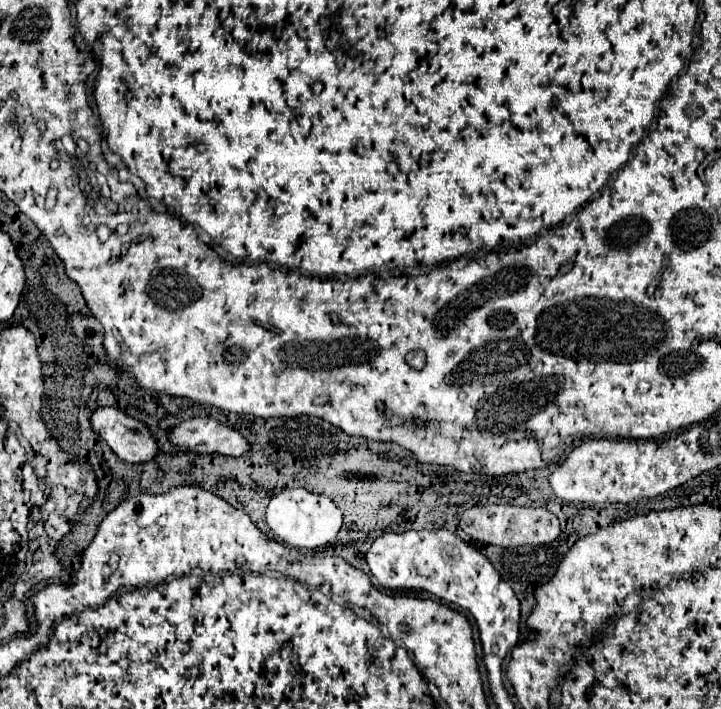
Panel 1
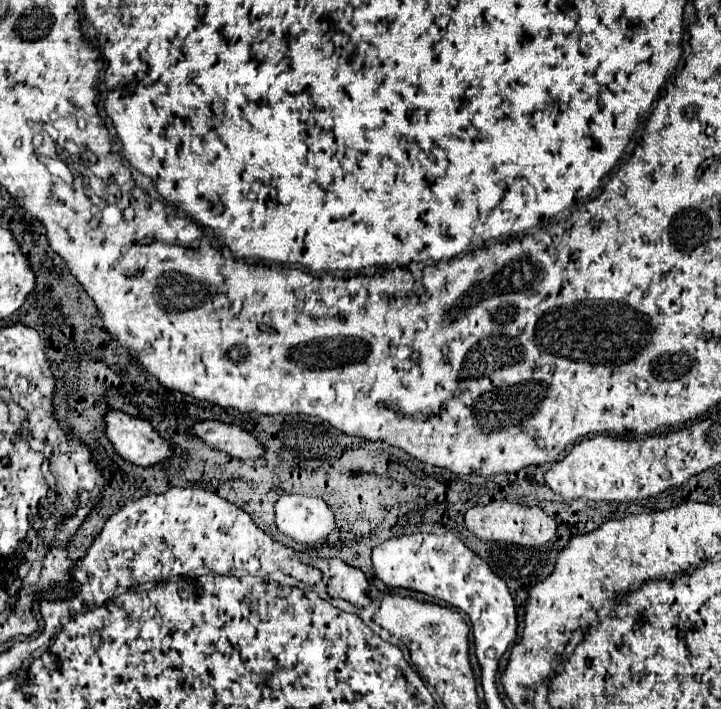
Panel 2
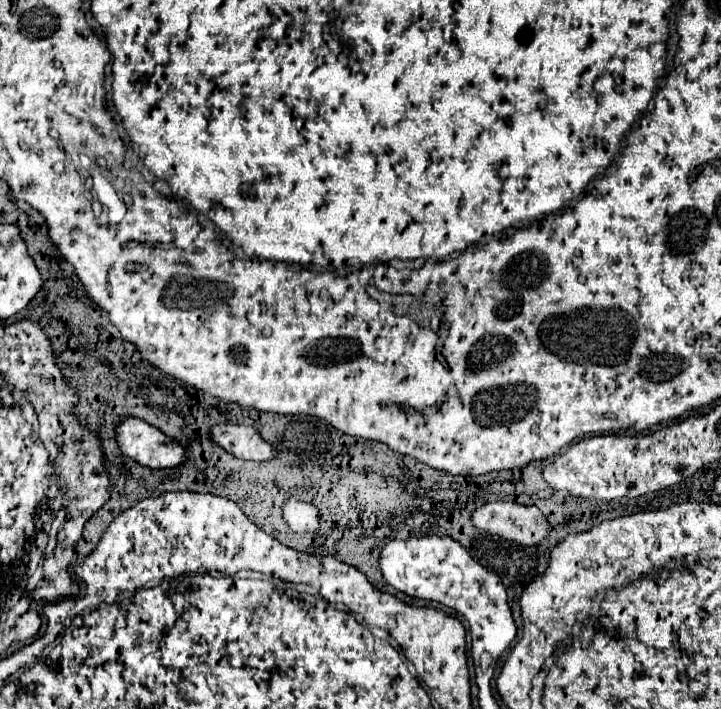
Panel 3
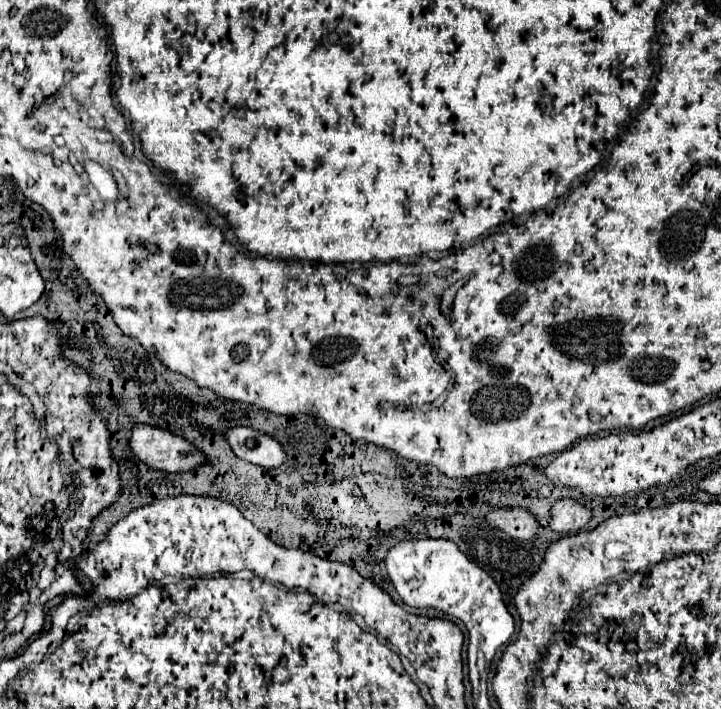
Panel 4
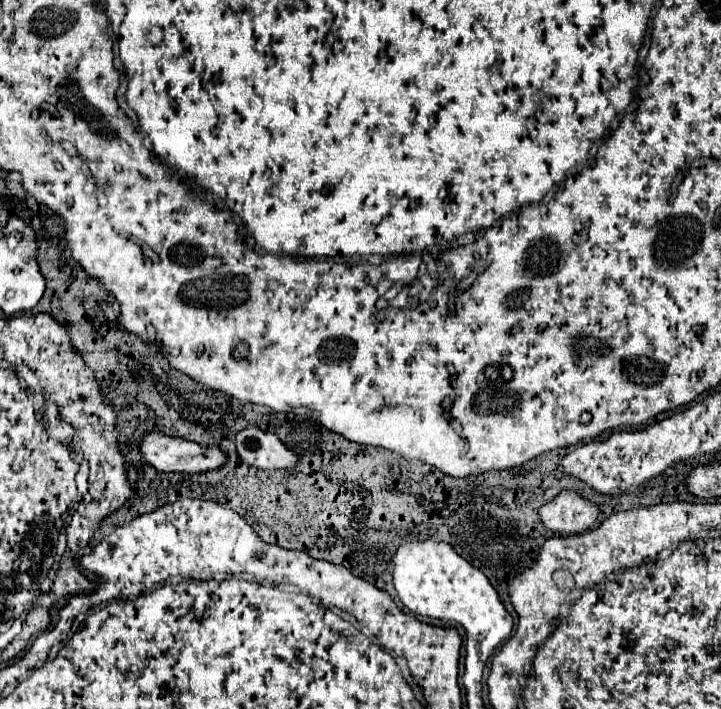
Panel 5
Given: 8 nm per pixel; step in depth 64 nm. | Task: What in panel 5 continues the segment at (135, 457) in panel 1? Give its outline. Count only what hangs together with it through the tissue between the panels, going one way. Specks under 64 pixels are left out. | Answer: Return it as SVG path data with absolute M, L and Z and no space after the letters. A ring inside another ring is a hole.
M156 432L142 440L140 450L144 460L160 472L200 474L206 470L218 470L226 464L226 454L218 446L210 448Z

